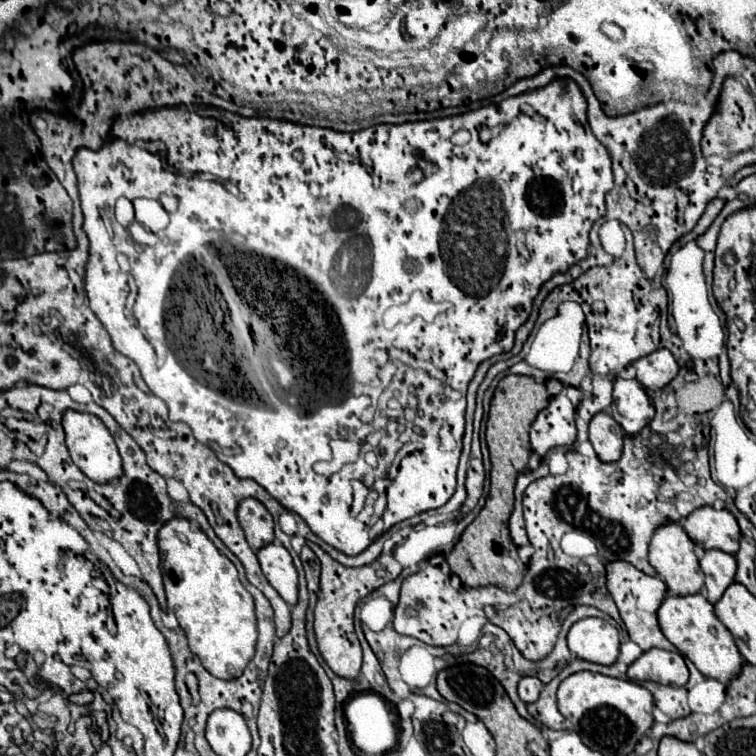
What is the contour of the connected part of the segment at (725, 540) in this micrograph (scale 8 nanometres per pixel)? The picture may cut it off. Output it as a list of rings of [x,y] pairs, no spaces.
[[[700,507],[684,519],[682,527],[694,545],[702,549],[720,549],[736,555],[740,547],[740,527],[726,509],[716,511],[714,507]]]

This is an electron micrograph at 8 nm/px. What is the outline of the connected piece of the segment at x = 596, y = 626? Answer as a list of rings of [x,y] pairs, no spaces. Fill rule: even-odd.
[[[586,617],[574,623],[568,631],[568,647],[578,659],[612,665],[620,653],[620,637],[616,627],[608,621]]]

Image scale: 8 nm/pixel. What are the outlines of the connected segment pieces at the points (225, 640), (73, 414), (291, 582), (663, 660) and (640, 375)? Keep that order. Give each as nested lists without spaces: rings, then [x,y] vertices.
[[[182,517],[170,519],[160,529],[158,547],[162,553],[168,609],[172,609],[186,633],[190,651],[214,677],[226,681],[240,677],[254,655],[258,629],[254,599],[240,583],[236,567],[202,531],[194,531],[190,521]]]
[[[66,411],[66,415],[64,415],[64,431],[66,431],[66,445],[68,445],[72,461],[94,483],[104,485],[104,483],[110,483],[110,481],[118,479],[124,473],[122,471],[122,459],[120,459],[120,453],[116,449],[114,437],[110,435],[106,425],[96,415],[78,413],[78,411]]]
[[[270,543],[258,551],[258,561],[268,583],[290,607],[294,607],[298,603],[298,573],[290,553],[280,543]]]
[[[650,649],[644,651],[630,667],[628,679],[632,681],[656,681],[662,685],[682,687],[688,681],[688,667],[680,653]]]
[[[656,349],[654,353],[632,361],[632,367],[636,369],[636,381],[646,389],[662,389],[678,373],[678,363],[668,349]]]

